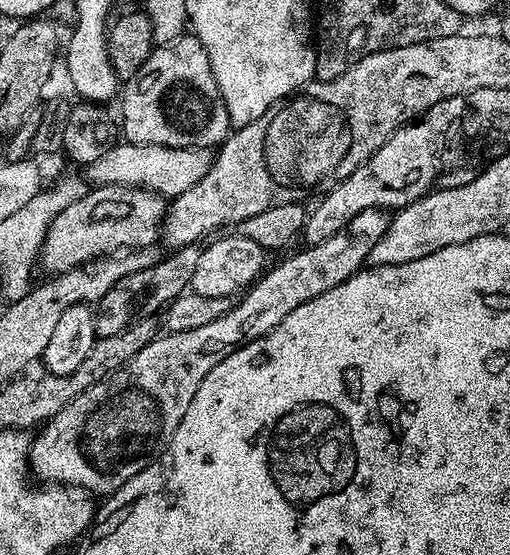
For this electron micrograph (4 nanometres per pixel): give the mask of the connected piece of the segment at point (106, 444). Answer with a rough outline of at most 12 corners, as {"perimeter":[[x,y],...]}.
{"perimeter":[[361,210],[223,316],[150,340],[31,444],[30,475],[114,494],[167,447],[228,350],[367,264]]}

